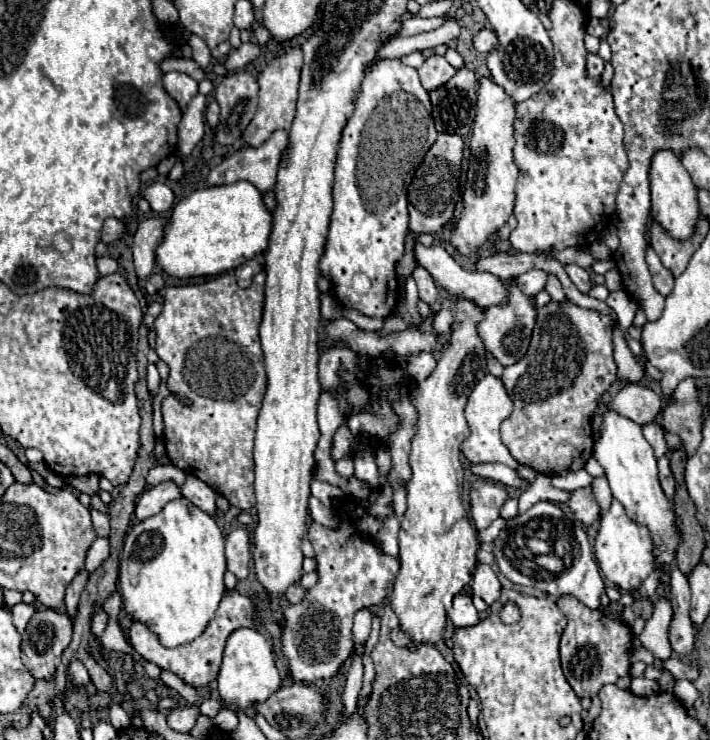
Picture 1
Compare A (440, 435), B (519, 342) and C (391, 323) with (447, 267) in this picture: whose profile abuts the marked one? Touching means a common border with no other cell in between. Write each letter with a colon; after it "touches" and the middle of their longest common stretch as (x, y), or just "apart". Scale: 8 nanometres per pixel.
A: touches (469, 298)
B: touches (502, 301)
C: apart

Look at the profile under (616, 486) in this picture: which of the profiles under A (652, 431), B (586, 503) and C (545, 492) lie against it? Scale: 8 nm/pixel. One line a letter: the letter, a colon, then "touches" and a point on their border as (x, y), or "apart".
A: touches (648, 442)
B: apart
C: apart

